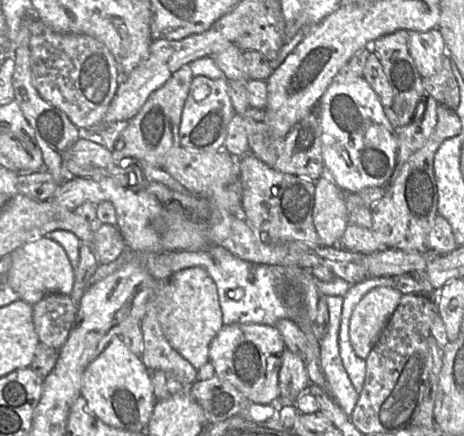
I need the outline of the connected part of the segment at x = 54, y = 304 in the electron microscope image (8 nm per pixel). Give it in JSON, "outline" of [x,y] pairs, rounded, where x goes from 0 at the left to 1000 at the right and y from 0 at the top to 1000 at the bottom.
{"outline":[[[110,672],[69,702],[71,741],[84,782],[127,803],[159,748],[168,697],[151,677]]]}

